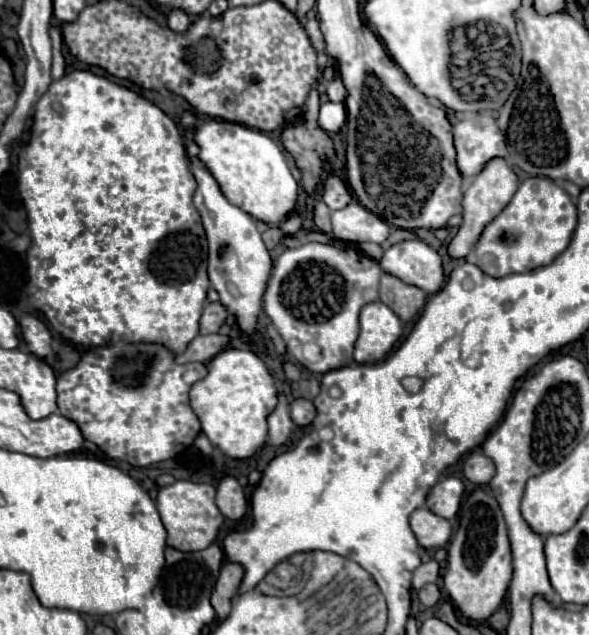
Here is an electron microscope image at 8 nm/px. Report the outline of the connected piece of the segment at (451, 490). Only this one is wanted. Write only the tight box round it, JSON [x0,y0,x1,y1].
[425,476,465,520]

